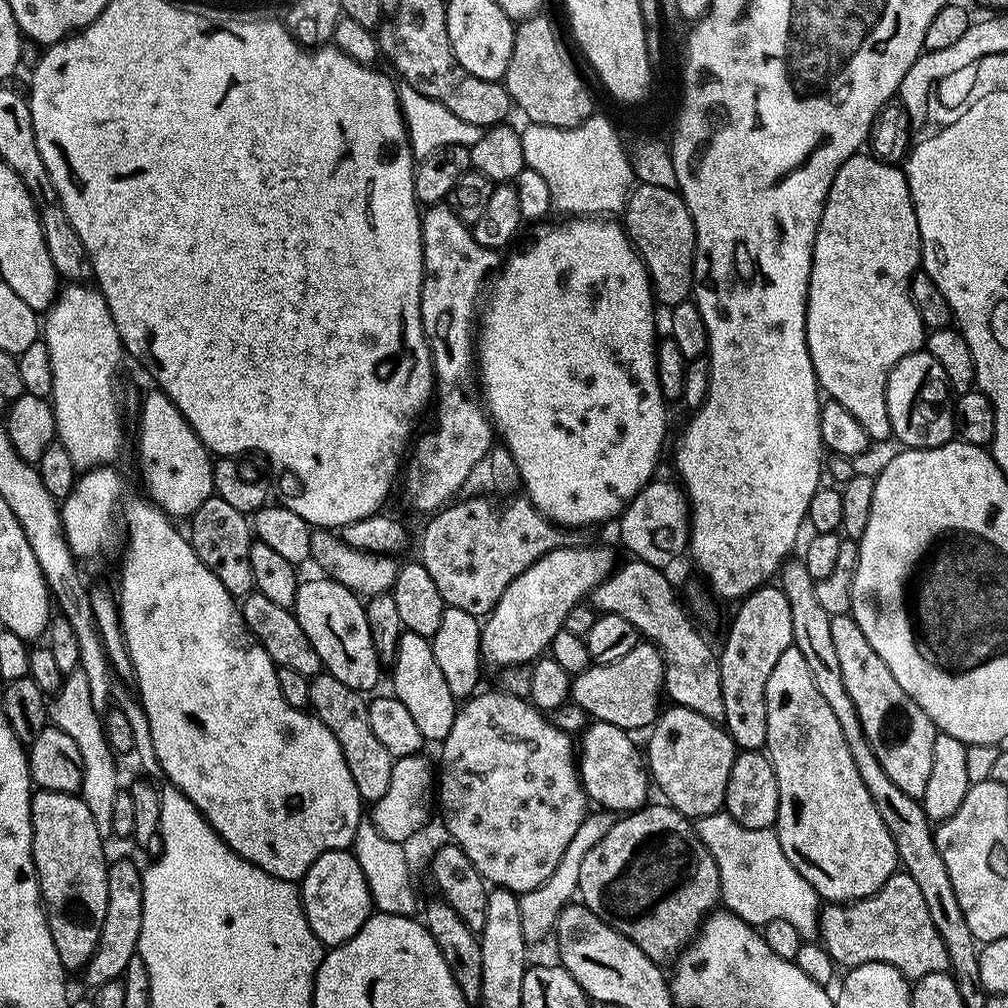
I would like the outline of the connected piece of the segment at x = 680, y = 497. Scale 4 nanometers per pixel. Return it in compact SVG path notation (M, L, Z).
M649 481L627 505L618 520L620 538L635 559L661 570L667 569L676 554L687 549L691 529L690 509L686 495L679 485Z

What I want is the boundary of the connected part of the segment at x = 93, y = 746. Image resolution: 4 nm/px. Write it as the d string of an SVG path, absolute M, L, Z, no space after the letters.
M77 670L65 675L60 691L55 693L50 704L50 720L55 727L70 734L70 738L74 738L78 750L82 753L84 773L79 795L83 796L90 814L94 817L99 836L105 840L109 839L113 830L114 798L116 793L121 791L122 784L120 784L119 774L116 773L117 757L108 744L102 714L94 710L94 701L90 699L90 681L84 671Z

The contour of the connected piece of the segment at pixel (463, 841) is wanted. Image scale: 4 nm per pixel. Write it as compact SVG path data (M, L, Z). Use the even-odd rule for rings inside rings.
M503 690L483 692L481 691L479 694L465 699L457 707L454 726L450 726L450 734L446 734L446 738L439 745L438 812L440 808L440 816L444 819L444 824L448 827L449 834L452 835L449 836L451 843L457 844L466 854L466 858L470 858L474 870L478 870L478 874L484 881L497 888L505 888L511 892L521 894L542 886L554 874L559 859L562 858L562 854L566 851L566 846L569 845L570 840L577 833L578 826L582 824L590 813L590 801L584 792L584 787L580 784L578 756L574 751L573 737L567 732L558 730L558 726L554 726L551 719L527 699L512 696L511 693Z

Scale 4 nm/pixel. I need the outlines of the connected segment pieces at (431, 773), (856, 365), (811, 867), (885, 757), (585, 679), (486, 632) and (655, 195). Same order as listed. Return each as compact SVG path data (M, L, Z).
M424 754L397 757L390 774L389 789L378 801L373 803L370 822L384 838L389 838L395 844L401 844L410 839L418 830L424 830L434 808L434 787L436 772L432 763Z
M857 154L852 156L836 172L834 182L828 191L828 197L822 210L822 218L818 226L818 234L814 238L814 250L812 251L812 269L808 279L808 313L806 314L806 342L808 353L814 362L816 380L820 383L823 395L829 400L836 400L854 418L858 418L862 430L866 430L869 441L893 439L892 427L890 426L890 414L886 406L886 386L890 370L899 360L910 354L921 351L926 344L926 329L918 310L912 301L912 276L922 264L922 245L920 242L920 231L918 230L918 218L916 207L912 201L912 195L908 189L907 175L897 165L886 164L883 160L877 160L871 154Z
M794 646L787 648L782 658L778 658L770 679L766 681L764 748L778 782L778 814L774 831L782 846L782 854L790 858L790 866L814 886L821 901L843 904L873 896L898 871L894 838L890 838L890 830L886 830L886 822L882 822L858 774L858 766L854 766L854 758L850 758L838 718L834 718L830 706L826 706L826 698L818 694L818 686L814 686L814 677L802 650Z
M851 614L834 616L830 622L830 635L834 642L834 650L842 670L842 682L846 682L846 691L854 702L854 710L858 710L858 718L862 722L862 730L866 730L866 738L870 746L874 746L874 754L878 754L878 762L882 762L882 770L886 770L890 782L894 786L919 797L926 794L926 781L930 778L930 765L934 762L934 738L938 731L929 718L898 686L894 674L890 674L890 666L878 658L874 646L866 642L866 634L862 634L862 626Z
M637 642L626 658L609 664L592 664L572 676L571 703L582 706L593 721L610 722L625 730L656 723L664 690L664 659L653 644Z
M561 546L542 554L534 566L522 570L522 574L506 586L502 598L498 598L482 624L480 650L487 663L489 660L500 664L501 669L508 669L513 665L531 665L545 655L552 647L554 634L563 629L566 614L589 597L617 563L615 554L608 548L568 547Z
M646 184L633 187L622 213L622 224L648 267L653 297L665 306L689 299L692 295L692 263L696 257L696 231L690 210L684 205L679 191Z

